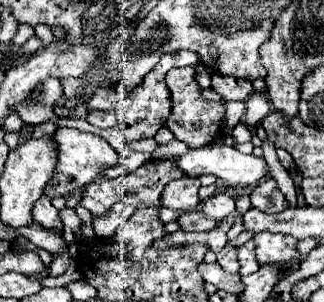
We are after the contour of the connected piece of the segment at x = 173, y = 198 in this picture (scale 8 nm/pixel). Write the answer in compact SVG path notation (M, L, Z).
M184 176L180 180L174 180L162 192L162 206L172 208L172 210L180 210L180 212L192 212L200 204L198 188L200 188L198 178Z

